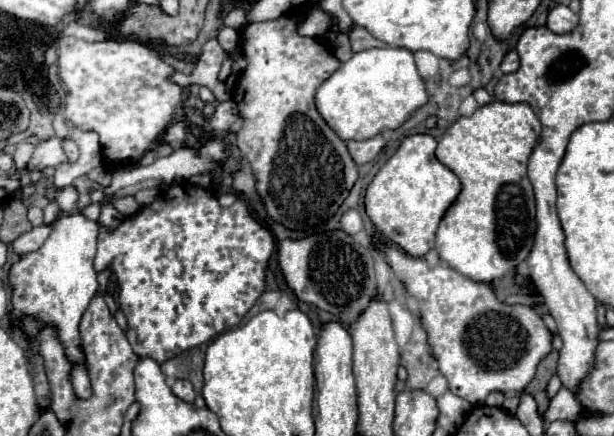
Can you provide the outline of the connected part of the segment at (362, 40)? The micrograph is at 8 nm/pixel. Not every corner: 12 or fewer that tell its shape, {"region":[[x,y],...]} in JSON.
{"region":[[362,27],[350,31],[352,51],[382,47],[382,41],[372,37]]}

